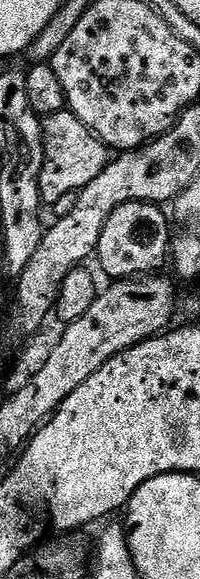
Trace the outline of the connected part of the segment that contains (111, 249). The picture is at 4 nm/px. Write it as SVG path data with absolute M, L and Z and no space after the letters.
M133 201L121 205L108 219L98 244L96 261L102 264L110 279L137 279L159 272L172 253L170 221L159 206L149 201Z

